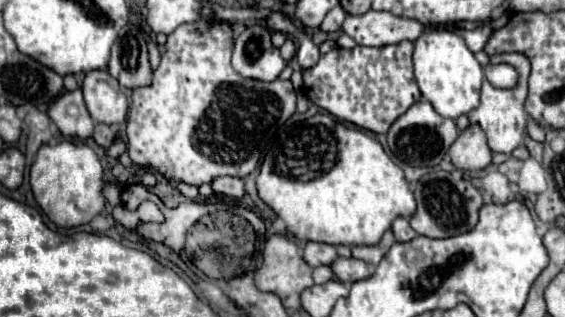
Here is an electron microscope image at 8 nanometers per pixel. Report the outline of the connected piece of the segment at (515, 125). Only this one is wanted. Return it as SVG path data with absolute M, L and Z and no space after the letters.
M518 75L518 83L512 89L498 89L492 83L484 81L482 83L482 91L480 91L480 107L476 107L474 111L468 113L470 123L476 123L482 127L482 131L486 133L488 145L492 151L496 153L506 153L510 155L522 141L524 137L524 129L526 129L526 113L524 113L524 99L526 99L526 75Z

